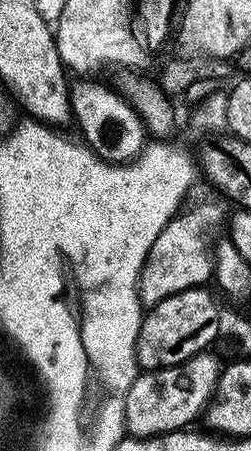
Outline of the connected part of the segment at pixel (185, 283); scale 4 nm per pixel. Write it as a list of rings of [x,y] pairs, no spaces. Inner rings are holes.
[[[198,202],[194,207],[175,214],[172,221],[156,236],[156,244],[148,252],[138,278],[138,296],[145,309],[151,309],[160,301],[186,289],[205,287],[214,272],[212,243],[218,229],[228,222],[226,210],[218,202]]]

